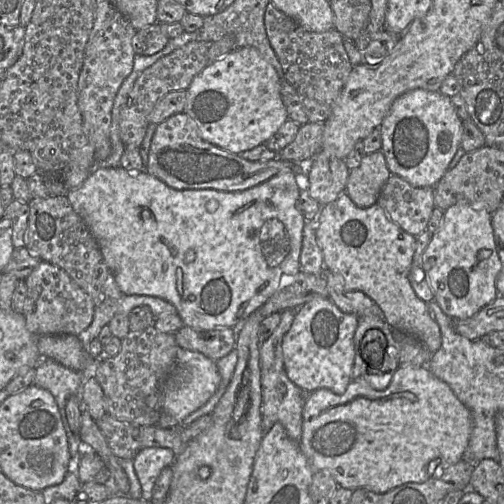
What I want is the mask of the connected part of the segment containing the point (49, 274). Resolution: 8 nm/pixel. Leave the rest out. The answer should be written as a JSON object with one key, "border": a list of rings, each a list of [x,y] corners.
{"border":[[[41,261],[25,282],[27,297],[23,315],[27,329],[34,335],[73,334],[78,336],[91,324],[96,308],[92,298],[62,268]]]}

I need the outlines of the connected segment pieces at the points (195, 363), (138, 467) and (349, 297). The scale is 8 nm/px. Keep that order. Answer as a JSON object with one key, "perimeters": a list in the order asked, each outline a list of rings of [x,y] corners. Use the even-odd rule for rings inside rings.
{"perimeters":[[[[179,347],[176,362],[165,380],[161,394],[160,428],[177,428],[188,415],[205,405],[217,390],[221,381],[215,361],[200,352]]],[[[147,447],[138,452],[133,459],[133,466],[141,485],[144,500],[151,500],[159,474],[165,467],[170,467],[175,458],[172,450],[163,447]]],[[[323,269],[321,275],[326,280],[329,299],[342,312],[353,314],[358,318],[366,315],[383,315],[379,306],[362,291],[346,289],[340,276],[327,269]]]]}

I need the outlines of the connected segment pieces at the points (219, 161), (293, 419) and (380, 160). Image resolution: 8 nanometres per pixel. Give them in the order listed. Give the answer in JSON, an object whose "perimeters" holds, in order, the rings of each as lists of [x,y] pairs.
{"perimeters":[[[[181,112],[181,113],[172,115],[171,117],[169,117],[168,119],[166,119],[165,121],[163,121],[157,125],[155,134],[154,134],[152,142],[151,142],[150,151],[149,151],[149,155],[148,155],[148,164],[147,164],[145,170],[147,173],[149,173],[149,174],[157,177],[158,179],[162,180],[163,182],[165,182],[168,186],[178,189],[178,190],[181,190],[181,189],[215,189],[215,190],[220,190],[220,191],[233,192],[233,191],[240,191],[240,190],[245,190],[245,189],[251,188],[255,185],[258,185],[258,184],[268,180],[269,178],[271,178],[281,172],[293,171],[294,173],[297,173],[300,170],[303,174],[307,174],[307,176],[308,176],[309,170],[310,170],[310,161],[311,160],[303,160],[301,162],[292,162],[292,161],[288,161],[288,160],[275,158],[273,160],[268,160],[268,161],[264,161],[264,162],[253,162],[250,160],[243,159],[238,154],[228,152],[224,149],[221,149],[221,148],[205,141],[200,136],[200,132],[199,132],[199,129],[195,123],[195,121],[185,112]]],[[[286,309],[281,312],[281,320],[271,334],[263,343],[259,344],[259,366],[262,390],[261,406],[261,431],[262,437],[266,435],[275,423],[284,427],[287,435],[300,445],[302,435],[302,412],[305,401],[302,397],[302,390],[294,385],[287,377],[282,354],[282,340],[290,329],[296,309]]],[[[381,150],[366,154],[360,166],[349,171],[346,192],[355,205],[369,208],[378,202],[390,175]]]]}

